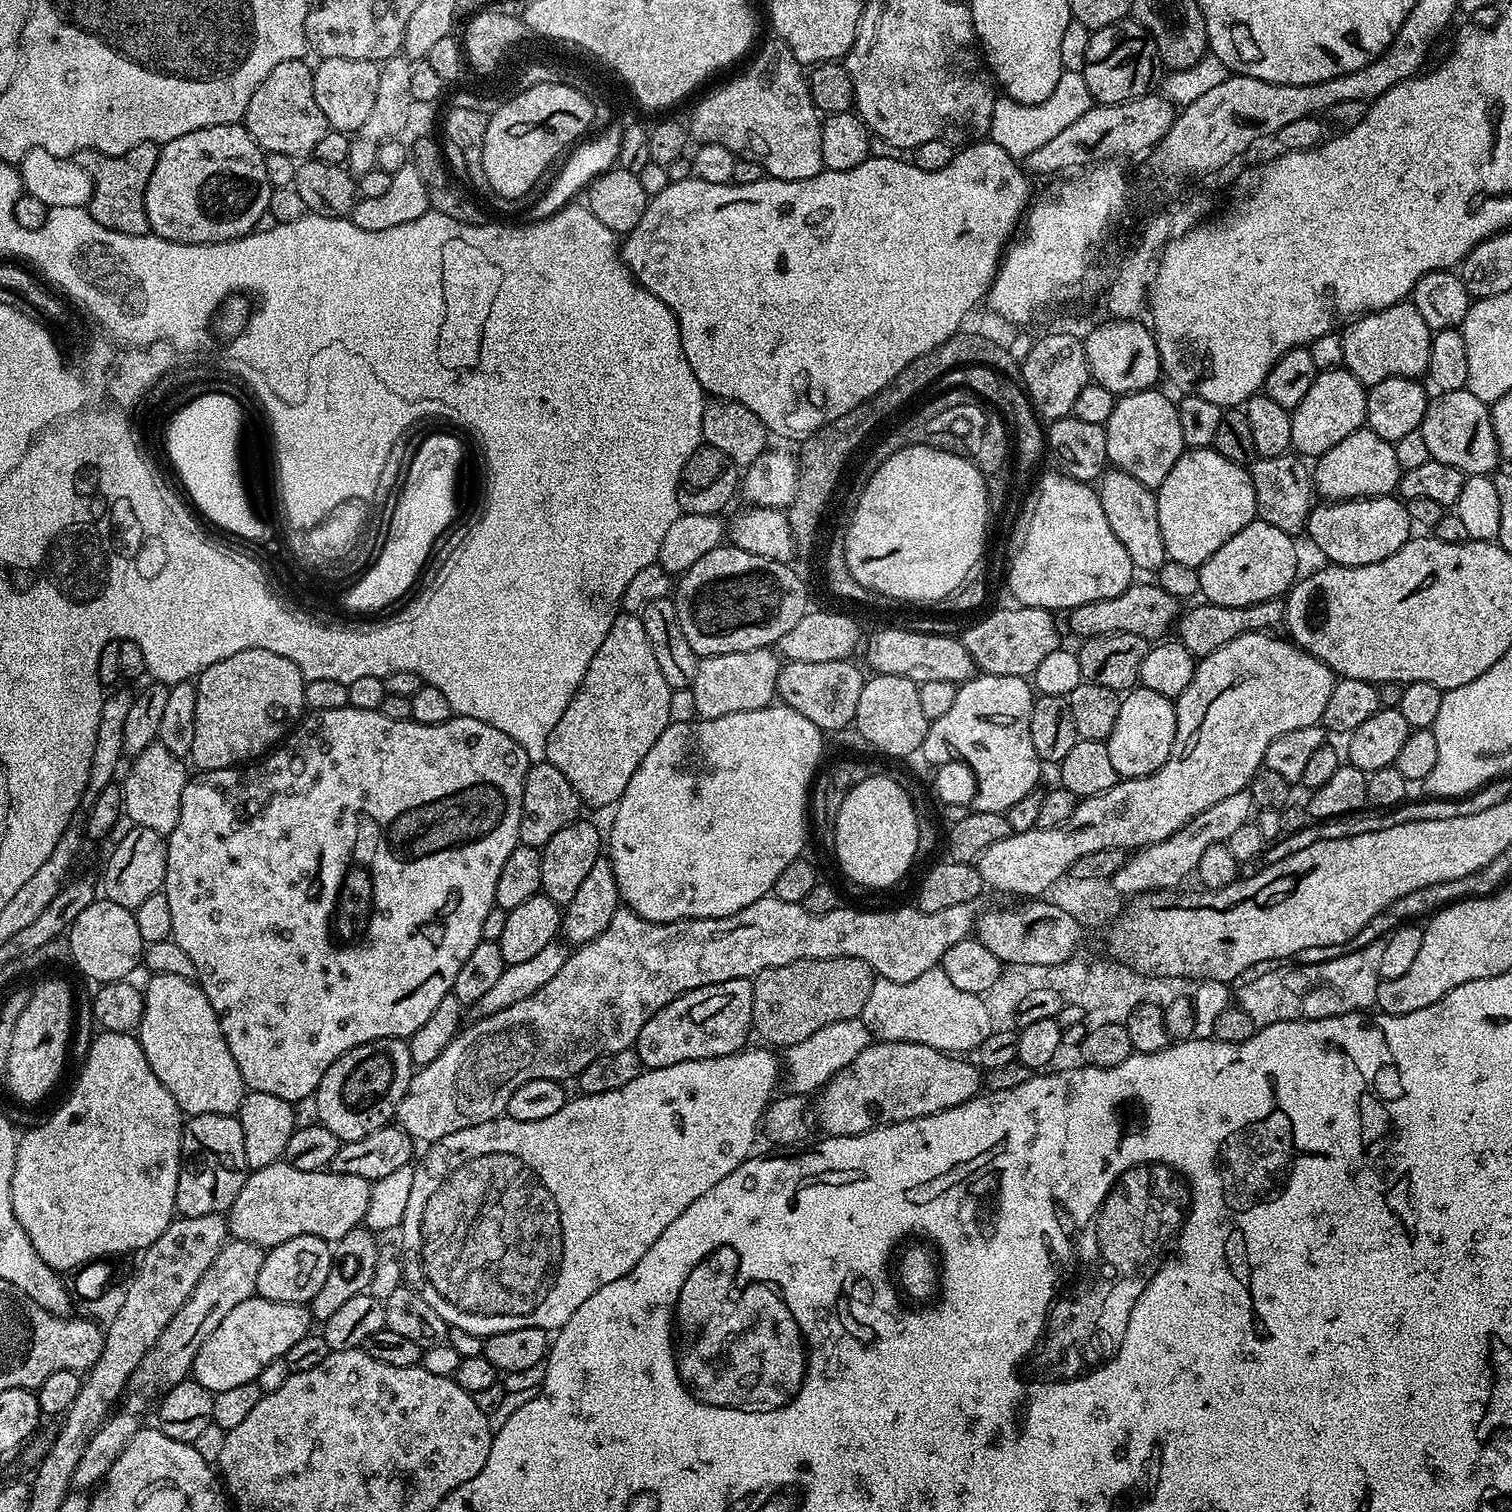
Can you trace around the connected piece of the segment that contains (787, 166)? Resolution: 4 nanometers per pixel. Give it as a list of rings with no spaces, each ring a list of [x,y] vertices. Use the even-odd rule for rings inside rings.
[[[771,38],[760,48],[752,65],[741,76],[712,92],[692,112],[690,132],[697,141],[721,144],[741,160],[753,160],[762,166],[765,173],[774,180],[805,180],[814,178],[824,168],[822,162],[821,113],[808,93],[808,81],[802,65],[794,58],[785,40]]]

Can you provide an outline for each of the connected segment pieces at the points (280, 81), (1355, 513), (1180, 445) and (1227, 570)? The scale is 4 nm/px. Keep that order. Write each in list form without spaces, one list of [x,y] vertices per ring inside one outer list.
[[[301,58],[290,62],[278,62],[278,66],[274,66],[274,70],[266,74],[258,90],[250,94],[250,102],[244,111],[242,123],[245,130],[254,138],[256,145],[263,148],[265,153],[286,154],[293,158],[311,157],[314,146],[318,146],[318,142],[322,139],[322,134],[330,131],[328,122],[322,110],[318,108],[318,102],[315,101],[313,65],[311,63],[308,65],[306,61],[307,59]]]
[[[1389,494],[1317,503],[1308,516],[1306,536],[1320,547],[1321,554],[1328,559],[1325,561],[1333,565],[1366,566],[1390,558],[1413,535],[1412,528],[1414,521],[1407,503]]]
[[[1156,388],[1121,395],[1104,425],[1106,434],[1107,463],[1113,469],[1138,478],[1148,488],[1159,488],[1161,482],[1174,470],[1174,462],[1186,450],[1182,438],[1182,425],[1178,422],[1178,404],[1163,396]]]
[[[1259,518],[1252,520],[1245,528],[1238,530],[1230,542],[1222,542],[1222,546],[1218,546],[1218,550],[1214,550],[1214,554],[1210,554],[1210,558],[1206,558],[1206,562],[1200,565],[1199,595],[1207,603],[1218,606],[1254,606],[1258,602],[1283,597],[1298,580],[1296,567],[1300,560],[1296,557],[1296,543],[1293,537],[1278,530],[1278,526],[1270,526]]]

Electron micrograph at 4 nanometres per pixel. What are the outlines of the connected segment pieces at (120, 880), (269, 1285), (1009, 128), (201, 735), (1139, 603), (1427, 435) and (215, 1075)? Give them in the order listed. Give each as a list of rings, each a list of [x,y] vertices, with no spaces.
[[[135,826],[129,829],[129,832],[117,842],[116,849],[108,856],[108,865],[104,868],[102,892],[110,902],[134,910],[142,906],[142,902],[150,898],[150,894],[163,889],[168,861],[168,842],[161,833],[154,830]]]
[[[317,1236],[290,1238],[290,1242],[282,1242],[265,1251],[262,1270],[258,1270],[256,1295],[270,1302],[307,1305],[314,1294],[322,1290],[322,1282],[326,1282],[326,1274],[330,1274],[331,1261],[332,1249],[329,1241]]]
[[[1061,71],[1058,86],[1054,86],[1054,94],[1050,94],[1046,102],[1020,104],[1005,95],[997,98],[990,118],[988,136],[993,144],[1002,146],[1006,154],[1010,154],[1013,158],[1023,158],[1045,145],[1050,139],[1057,137],[1066,126],[1077,121],[1082,114],[1093,108],[1093,105],[1090,86],[1086,86],[1083,75],[1079,72]]]
[[[242,650],[238,654],[230,654],[230,658],[222,658],[220,662],[214,662],[214,666],[210,666],[206,671],[201,672],[198,679],[195,681],[196,693],[198,694],[198,706],[194,706],[194,746],[192,747],[192,754],[190,757],[191,763],[194,762],[195,766],[201,772],[209,772],[210,770],[222,770],[223,768],[234,768],[237,766],[247,765],[249,762],[256,762],[261,759],[269,750],[275,749],[287,737],[290,729],[301,719],[302,713],[305,711],[304,706],[304,685],[306,681],[304,675],[300,673],[300,667],[294,662],[290,662],[290,658],[282,658],[282,654],[270,654],[270,650]]]
[[[1133,582],[1128,585],[1128,589],[1114,598],[1102,598],[1094,602],[1086,602],[1082,606],[1071,609],[1067,613],[1068,628],[1074,635],[1080,636],[1079,639],[1081,641],[1086,641],[1102,634],[1138,634],[1143,640],[1160,642],[1171,633],[1168,632],[1171,628],[1173,631],[1181,612],[1181,601],[1176,600],[1170,594],[1166,594],[1166,590],[1162,590],[1159,583],[1139,584],[1139,582]]]
[[[1467,388],[1433,395],[1418,430],[1432,459],[1446,462],[1446,466],[1454,466],[1465,477],[1495,473],[1496,463],[1501,463],[1500,447],[1494,434],[1489,405],[1474,398],[1474,394]]]
[[[152,974],[147,978],[148,985],[142,988],[144,1013],[138,1039],[150,1070],[158,1074],[158,1082],[170,1090],[170,1098],[178,1102],[185,1117],[239,1113],[246,1085],[230,1046],[226,1046],[210,998],[206,998],[195,980],[178,978],[178,974]]]

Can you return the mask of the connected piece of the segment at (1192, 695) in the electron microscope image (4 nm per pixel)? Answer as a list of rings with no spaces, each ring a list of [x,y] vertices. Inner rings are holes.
[[[1267,631],[1262,632],[1247,632],[1246,634],[1242,634],[1238,638],[1234,638],[1234,642],[1226,642],[1226,646],[1222,646],[1218,650],[1214,650],[1214,654],[1210,654],[1209,656],[1203,657],[1197,663],[1196,669],[1194,670],[1194,678],[1190,682],[1190,686],[1186,686],[1186,690],[1182,690],[1182,694],[1178,697],[1175,697],[1174,703],[1176,705],[1176,737],[1174,738],[1174,746],[1172,747],[1172,753],[1170,754],[1170,758],[1167,762],[1160,767],[1157,772],[1154,774],[1150,774],[1149,776],[1138,776],[1135,778],[1124,778],[1121,779],[1119,784],[1115,784],[1113,788],[1110,790],[1106,790],[1102,794],[1098,794],[1097,796],[1085,796],[1083,799],[1077,803],[1076,809],[1074,810],[1074,814],[1070,814],[1070,818],[1066,821],[1062,826],[1054,826],[1053,828],[1031,828],[1030,830],[1026,830],[1025,832],[1013,832],[1012,835],[1007,836],[1006,838],[1002,838],[1002,842],[994,842],[994,846],[990,846],[986,849],[983,854],[980,855],[978,861],[978,867],[980,869],[980,873],[982,874],[982,878],[984,879],[985,885],[989,889],[997,888],[1000,892],[1009,892],[1012,896],[1020,896],[1016,898],[1040,898],[1045,895],[1044,891],[1047,890],[1051,884],[1056,884],[1059,882],[1063,876],[1067,877],[1069,873],[1071,873],[1072,867],[1074,866],[1074,862],[1078,862],[1078,858],[1086,858],[1086,854],[1094,854],[1095,852],[1101,852],[1102,850],[1106,850],[1107,848],[1122,848],[1125,850],[1139,850],[1142,848],[1147,848],[1149,844],[1157,844],[1158,842],[1162,842],[1166,838],[1170,838],[1170,834],[1174,834],[1179,830],[1179,828],[1184,828],[1188,823],[1193,820],[1198,814],[1202,814],[1202,810],[1206,810],[1210,806],[1214,806],[1214,802],[1222,802],[1222,798],[1230,798],[1230,794],[1238,794],[1239,792],[1245,791],[1251,785],[1252,779],[1256,776],[1256,773],[1260,771],[1263,762],[1264,762],[1264,751],[1268,749],[1270,746],[1270,742],[1274,742],[1274,738],[1282,738],[1282,734],[1286,734],[1290,730],[1302,730],[1302,726],[1310,726],[1311,724],[1320,724],[1324,719],[1324,711],[1326,710],[1326,701],[1330,698],[1330,690],[1332,689],[1334,683],[1334,673],[1331,668],[1328,667],[1327,664],[1323,664],[1321,660],[1317,658],[1317,656],[1312,656],[1309,652],[1304,651],[1303,648],[1297,646],[1291,639],[1283,638],[1284,640],[1279,640],[1278,637],[1272,636],[1276,634],[1269,634]]]

